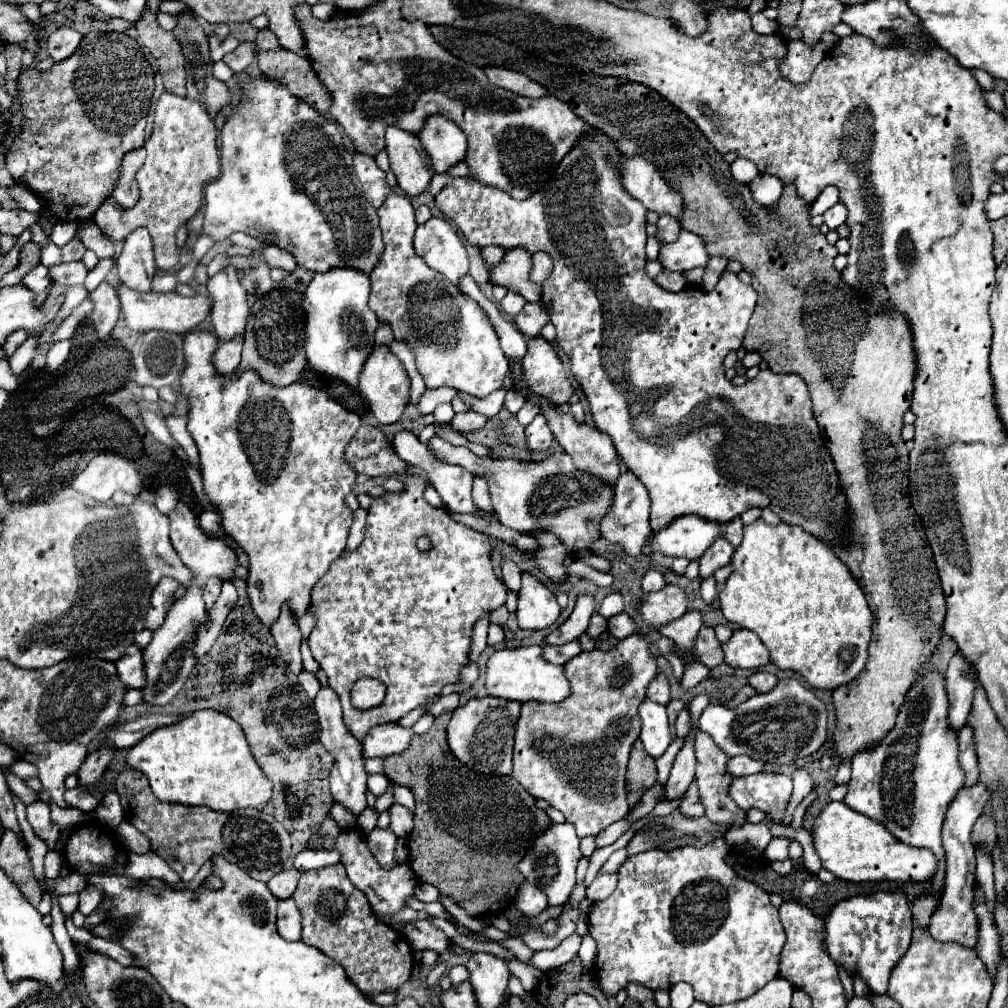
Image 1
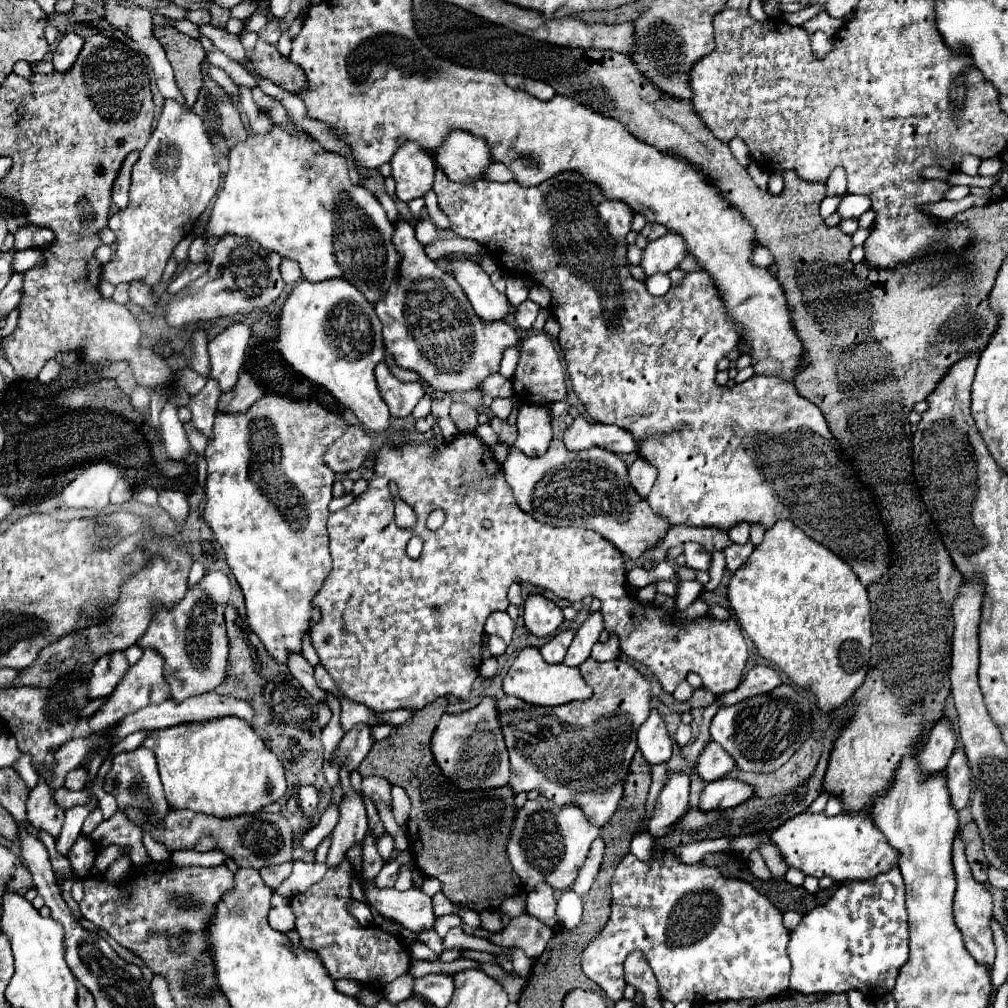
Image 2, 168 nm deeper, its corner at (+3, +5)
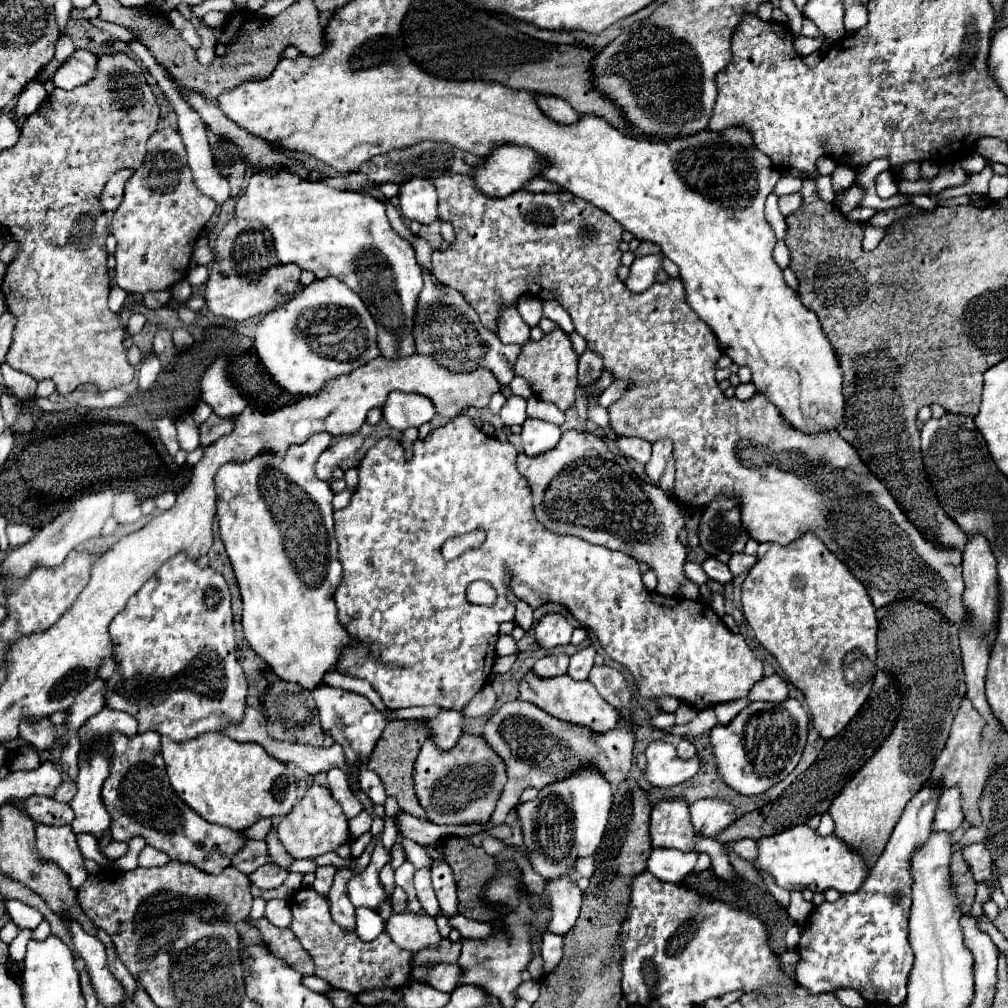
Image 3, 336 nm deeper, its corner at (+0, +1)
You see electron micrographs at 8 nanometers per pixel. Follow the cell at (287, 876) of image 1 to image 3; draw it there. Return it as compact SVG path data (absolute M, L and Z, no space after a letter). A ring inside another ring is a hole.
M261 865L255 873L249 875L249 879L259 887L259 889L275 889L279 885L283 885L283 881L287 879L289 871L277 867L277 865Z

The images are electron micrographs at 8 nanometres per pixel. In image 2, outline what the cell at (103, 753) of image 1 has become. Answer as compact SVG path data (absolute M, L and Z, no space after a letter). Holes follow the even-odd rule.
M78 767L78 769L72 769L68 775L66 775L66 783L64 787L70 789L70 791L82 791L84 785L88 781L88 773L84 767Z

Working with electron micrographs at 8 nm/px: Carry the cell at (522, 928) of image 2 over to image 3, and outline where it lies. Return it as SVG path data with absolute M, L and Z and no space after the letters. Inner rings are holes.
M443 939L437 947L413 953L413 965L423 965L423 963L431 963L431 965L455 963L459 951L461 951L461 941L453 943L449 939Z

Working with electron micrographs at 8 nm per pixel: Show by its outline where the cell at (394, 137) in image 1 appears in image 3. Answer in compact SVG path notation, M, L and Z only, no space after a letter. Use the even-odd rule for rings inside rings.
M411 177L399 187L399 207L403 217L419 223L437 219L437 191L427 177Z

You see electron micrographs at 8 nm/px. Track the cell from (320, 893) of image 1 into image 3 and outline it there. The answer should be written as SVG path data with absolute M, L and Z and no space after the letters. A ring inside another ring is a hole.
M299 889L291 897L291 913L291 929L299 937L303 949L313 957L315 975L331 983L335 989L359 995L373 989L401 989L411 979L413 955L409 951L393 945L387 935L365 943L357 937L355 931L339 927L331 919L329 899L325 895L319 895L315 889Z

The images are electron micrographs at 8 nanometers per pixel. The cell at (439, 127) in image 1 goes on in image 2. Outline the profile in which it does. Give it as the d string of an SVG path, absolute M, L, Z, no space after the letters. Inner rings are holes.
M452 131L436 151L436 163L450 181L470 183L484 179L484 173L494 159L482 137L466 131Z

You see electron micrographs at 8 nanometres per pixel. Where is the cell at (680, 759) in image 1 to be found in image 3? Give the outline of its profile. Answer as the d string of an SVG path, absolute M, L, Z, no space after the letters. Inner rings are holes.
M683 797L657 801L657 805L651 811L651 843L653 843L653 847L667 847L667 849L679 849L679 851L705 851L713 859L713 869L715 869L717 877L723 877L723 879L735 877L733 867L731 867L727 855L723 853L721 843L711 837L703 837L703 835L695 833L693 823L691 823L689 803Z

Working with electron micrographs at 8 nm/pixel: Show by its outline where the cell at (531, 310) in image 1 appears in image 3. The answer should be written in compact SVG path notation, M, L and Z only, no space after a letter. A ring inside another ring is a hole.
M523 295L523 297L517 301L517 309L519 309L523 321L525 321L529 327L539 325L539 321L541 321L541 317L543 317L543 311L541 311L541 299L539 299L539 297Z

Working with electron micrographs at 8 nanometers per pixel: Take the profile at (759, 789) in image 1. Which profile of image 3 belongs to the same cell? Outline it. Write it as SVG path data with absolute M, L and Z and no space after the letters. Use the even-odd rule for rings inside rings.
M715 797L699 799L691 805L691 821L699 835L715 837L735 821L735 807L729 801L721 801Z

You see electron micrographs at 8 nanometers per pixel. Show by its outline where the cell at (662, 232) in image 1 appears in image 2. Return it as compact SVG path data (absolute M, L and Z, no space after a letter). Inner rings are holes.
M646 223L646 227L642 229L642 235L648 239L648 241L654 241L654 239L658 239L658 237L662 237L662 235L666 235L668 233L668 229L664 227L664 225L650 225L650 223Z

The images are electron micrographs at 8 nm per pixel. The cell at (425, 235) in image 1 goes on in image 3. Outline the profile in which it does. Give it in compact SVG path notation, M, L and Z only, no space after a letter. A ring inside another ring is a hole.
M505 305L499 309L497 317L497 337L503 343L517 343L523 345L529 339L529 325L521 319L517 305Z

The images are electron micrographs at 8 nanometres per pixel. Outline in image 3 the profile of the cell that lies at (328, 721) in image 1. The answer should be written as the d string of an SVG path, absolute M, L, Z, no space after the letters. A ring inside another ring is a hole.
M339 867L329 891L331 917L333 921L339 921L339 925L347 929L355 929L355 907L347 895L347 883L353 875L355 871L351 867Z

